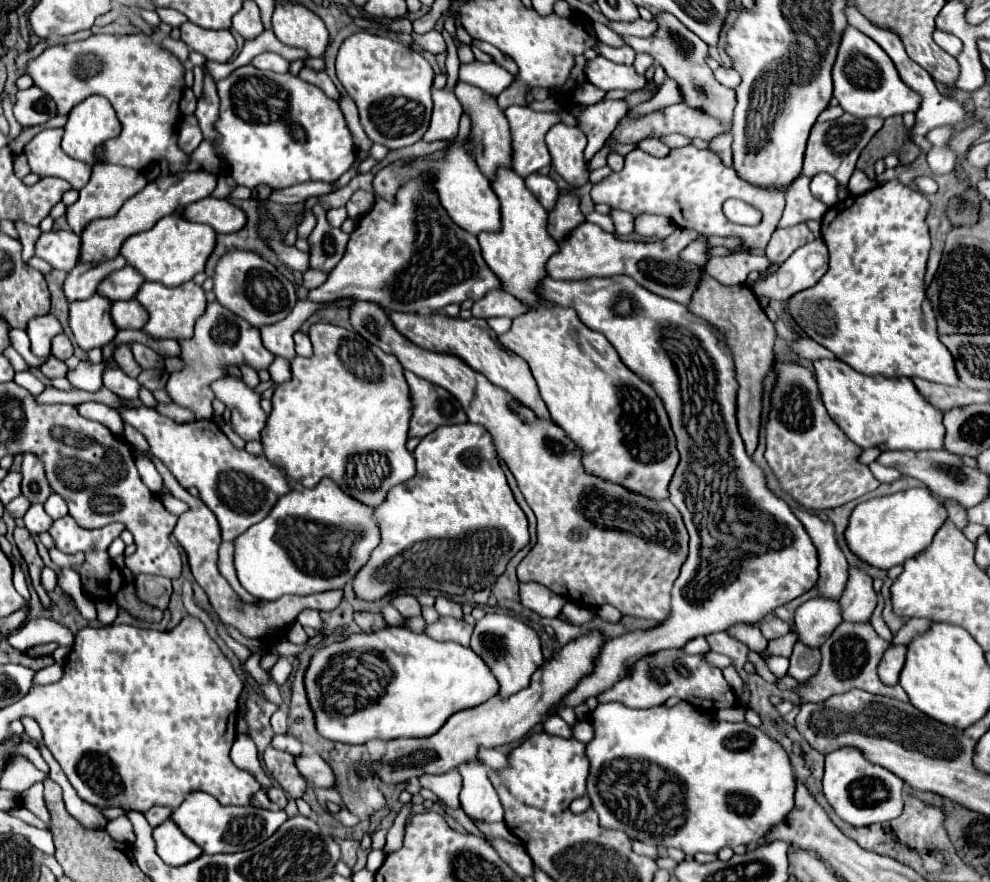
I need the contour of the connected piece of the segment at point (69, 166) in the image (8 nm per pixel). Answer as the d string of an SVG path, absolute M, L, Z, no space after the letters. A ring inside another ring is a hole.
M62 128L40 132L24 146L24 154L28 156L28 164L34 174L42 178L56 176L68 180L74 190L82 190L84 184L90 180L92 168L84 162L72 160L68 154L62 152L62 132Z

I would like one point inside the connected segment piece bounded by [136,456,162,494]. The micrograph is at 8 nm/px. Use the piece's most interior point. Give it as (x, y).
(150, 477)

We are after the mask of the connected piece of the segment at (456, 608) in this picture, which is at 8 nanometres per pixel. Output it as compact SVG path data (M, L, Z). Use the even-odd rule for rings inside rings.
M439 594L436 597L434 608L440 616L450 616L456 619L463 619L461 604L446 594Z

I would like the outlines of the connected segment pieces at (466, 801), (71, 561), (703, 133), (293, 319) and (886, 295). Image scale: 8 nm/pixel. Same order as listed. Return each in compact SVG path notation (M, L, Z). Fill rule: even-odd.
M468 760L456 768L462 776L460 804L470 818L484 822L502 822L504 810L500 806L498 794L486 776L488 768L478 760Z
M52 548L49 550L49 554L51 560L61 568L73 569L74 566L82 564L85 560L85 555L82 552L78 552L75 555L67 555L56 548Z
M674 104L668 108L662 108L658 112L640 116L640 118L630 118L626 114L626 118L622 120L622 124L618 124L618 128L612 132L610 138L614 138L618 144L638 144L644 138L660 138L660 136L668 136L668 134L684 134L688 138L702 138L706 142L710 142L714 136L720 136L722 132L728 132L730 128L718 120L714 120L714 116L706 116L706 112L696 112L694 108L686 106L686 104Z
M298 300L296 306L294 306L294 310L292 310L284 320L280 320L278 324L262 326L262 328L260 328L262 344L264 344L274 356L292 360L292 358L296 356L292 334L302 326L302 322L304 322L314 310L318 310L318 304L314 304L314 302L310 302L310 300Z
M890 180L862 196L848 196L834 204L822 218L822 240L828 246L830 268L816 286L794 294L788 300L788 310L812 340L832 350L838 360L862 374L924 378L928 382L960 386L954 358L938 340L935 314L929 300L924 301L924 272L930 250L930 234L924 222L928 208L930 202L924 194L900 184L898 180Z

